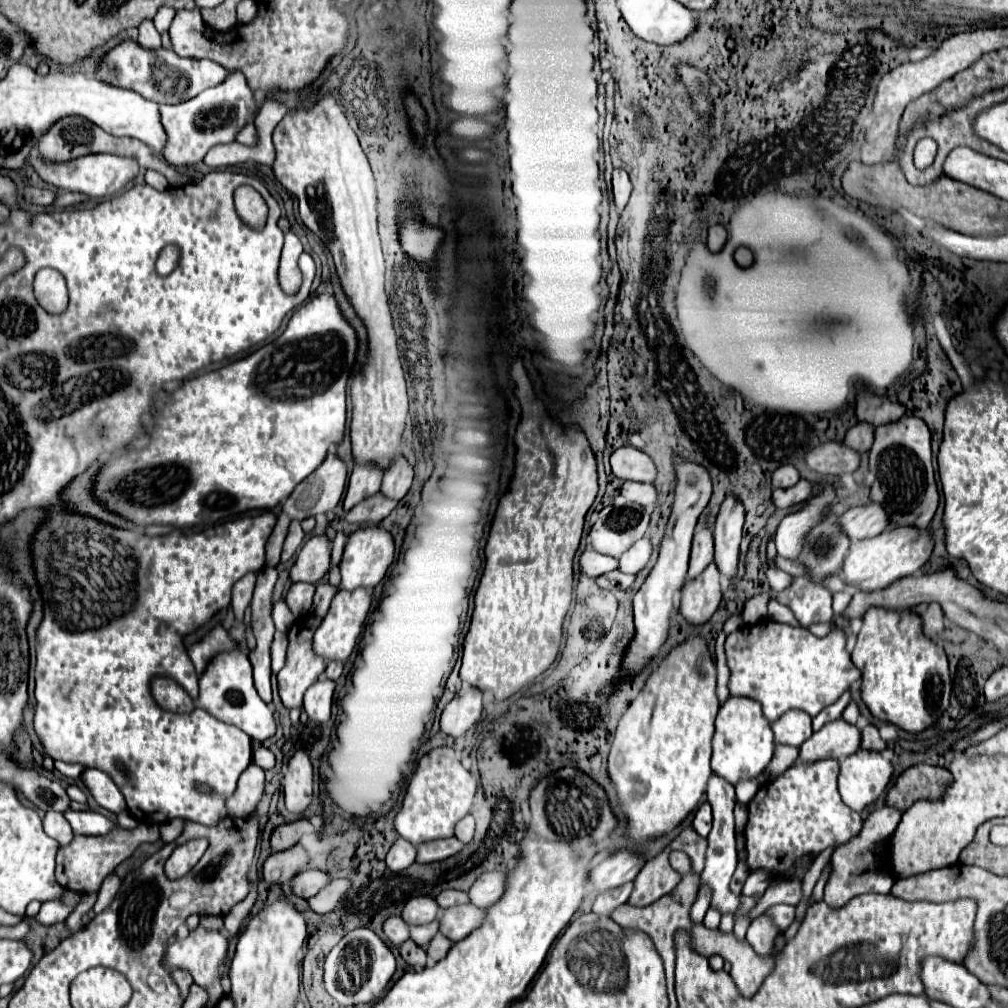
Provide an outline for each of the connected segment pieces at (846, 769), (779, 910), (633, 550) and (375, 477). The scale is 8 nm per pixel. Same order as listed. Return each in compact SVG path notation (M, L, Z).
M858 749L840 761L838 789L844 803L860 813L884 793L890 777L892 765L878 751Z
M774 905L774 907L768 909L768 913L772 915L772 919L774 919L774 923L778 925L778 929L780 929L780 931L786 931L788 925L790 925L790 923L794 921L794 917L796 917L796 907L792 907L792 905Z
M640 539L624 555L620 555L618 569L624 573L638 573L648 563L650 553L652 553L650 539Z
M356 463L354 471L350 475L344 509L352 509L356 503L360 503L364 497L374 495L380 491L382 483L382 469L376 467L376 463Z

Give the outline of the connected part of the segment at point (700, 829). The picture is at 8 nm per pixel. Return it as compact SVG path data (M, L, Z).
M708 801L698 807L692 825L694 825L694 829L696 829L698 835L708 837L708 831L710 831L710 827L712 827L712 807L708 807Z

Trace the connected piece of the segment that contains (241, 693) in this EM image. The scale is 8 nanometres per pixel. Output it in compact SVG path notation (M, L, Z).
M220 653L210 661L204 675L200 677L198 707L208 711L212 717L234 725L248 733L252 739L266 741L276 733L276 719L272 709L260 699L252 683L252 667L244 653Z

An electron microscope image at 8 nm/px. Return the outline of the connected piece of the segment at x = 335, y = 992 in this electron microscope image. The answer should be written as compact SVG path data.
M354 929L326 955L324 961L324 987L340 1005L376 1003L396 971L396 959L388 945L370 929Z

